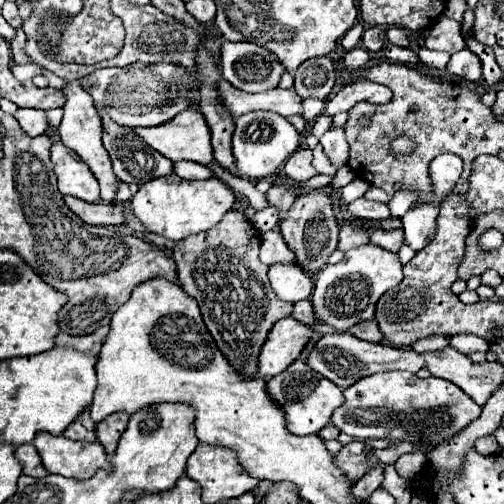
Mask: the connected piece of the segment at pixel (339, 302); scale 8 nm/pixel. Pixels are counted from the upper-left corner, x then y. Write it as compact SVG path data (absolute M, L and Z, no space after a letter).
M372 243L360 245L344 253L344 259L336 265L328 265L316 275L312 291L312 307L318 321L328 323L338 331L350 331L350 327L374 319L374 307L378 299L402 281L402 263L396 253L390 253Z

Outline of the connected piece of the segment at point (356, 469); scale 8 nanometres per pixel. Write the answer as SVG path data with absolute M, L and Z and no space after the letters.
M352 441L334 455L334 461L336 461L338 469L344 473L344 477L348 477L352 483L356 483L370 471L372 451L364 443Z

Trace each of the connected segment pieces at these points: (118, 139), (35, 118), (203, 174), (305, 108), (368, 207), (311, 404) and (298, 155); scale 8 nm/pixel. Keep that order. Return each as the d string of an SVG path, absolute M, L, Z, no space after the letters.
M106 113L102 115L102 125L104 125L104 147L112 159L112 165L114 165L114 173L118 179L126 181L126 183L136 183L136 185L142 185L150 179L156 179L156 177L164 177L164 175L172 175L174 173L174 163L168 161L164 155L156 153L152 147L144 145L144 141L140 141L132 129L128 127L122 127L122 125L116 125Z
M18 109L14 115L20 123L20 127L30 135L30 137L38 137L46 131L48 123L46 123L46 115L42 109Z
M178 161L176 175L182 179L208 179L212 177L212 171L206 165L200 165L194 161Z
M304 99L304 101L302 101L302 115L304 115L304 119L306 119L308 123L314 121L318 115L324 112L325 103L325 101L318 99Z
M356 199L348 205L348 213L360 221L382 221L390 217L390 209L386 203L378 201L366 201L366 199Z
M294 361L286 371L272 377L268 381L268 393L274 401L278 401L284 407L288 431L292 431L294 435L318 433L324 425L330 423L334 409L338 409L344 403L342 389L330 379L324 379L314 369L310 369L304 361Z
M300 147L284 165L284 173L288 179L292 179L294 183L306 181L310 177L316 175L316 169L312 167L312 151L306 147Z

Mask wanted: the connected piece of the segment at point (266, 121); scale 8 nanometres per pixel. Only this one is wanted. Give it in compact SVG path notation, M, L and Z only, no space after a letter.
M252 111L236 117L234 123L236 129L232 133L232 155L236 159L236 169L240 175L252 181L278 173L280 165L300 147L300 133L294 129L294 125L272 111Z

